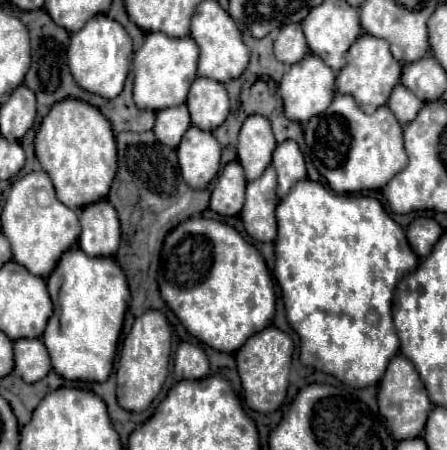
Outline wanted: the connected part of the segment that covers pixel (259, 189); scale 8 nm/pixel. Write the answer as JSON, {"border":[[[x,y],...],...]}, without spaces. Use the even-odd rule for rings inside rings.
{"border":[[[267,166],[261,178],[247,182],[241,220],[247,234],[259,242],[271,242],[277,236],[275,208],[279,204],[279,198],[275,194],[275,186],[277,186],[277,176],[273,166]]]}

